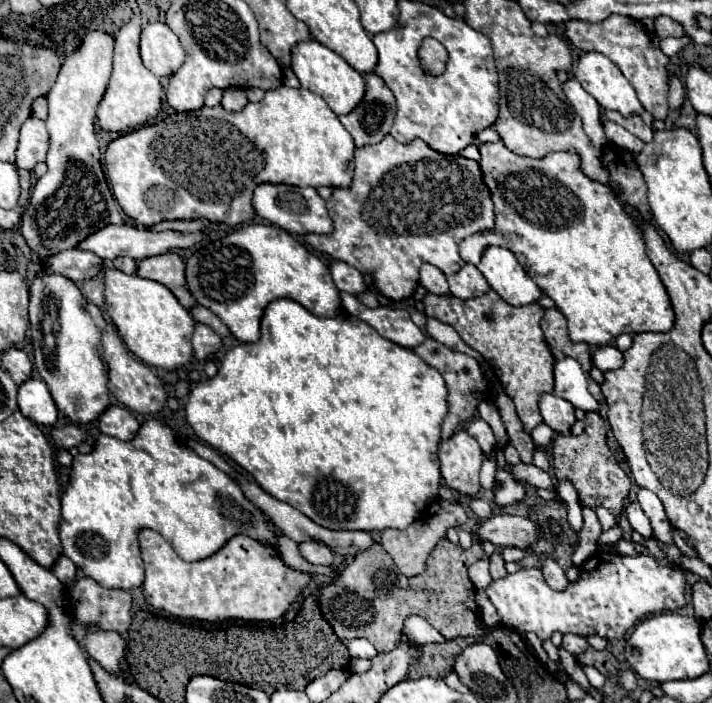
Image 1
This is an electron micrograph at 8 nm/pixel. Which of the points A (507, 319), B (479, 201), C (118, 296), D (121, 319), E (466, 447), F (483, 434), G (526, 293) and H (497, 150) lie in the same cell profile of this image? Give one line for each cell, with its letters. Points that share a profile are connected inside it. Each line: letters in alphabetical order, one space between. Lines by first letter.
A
B
C D
E
F
G
H

